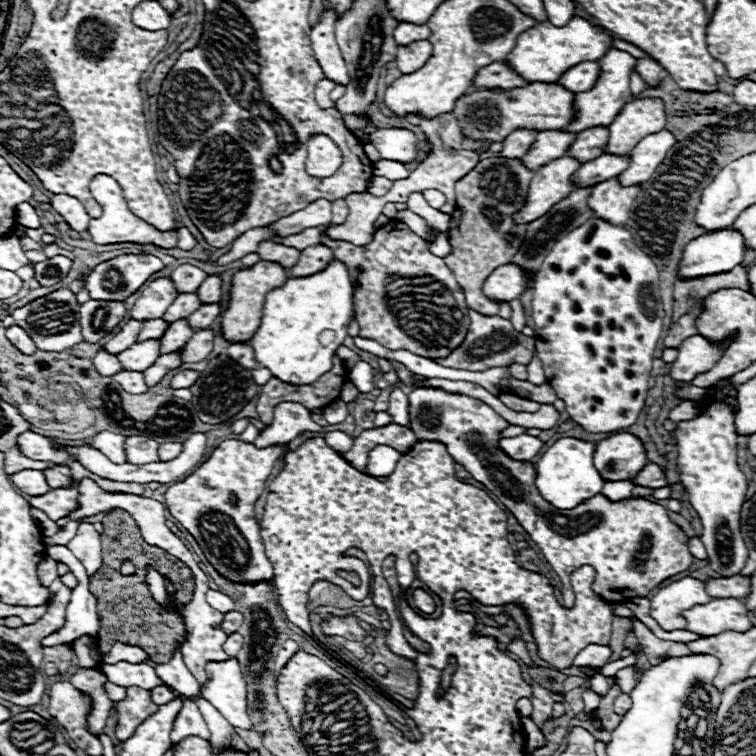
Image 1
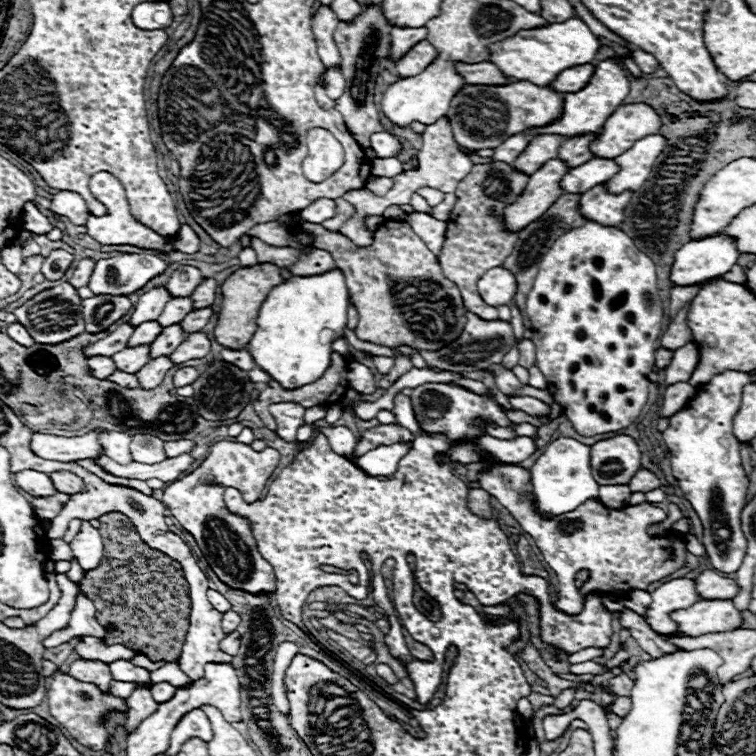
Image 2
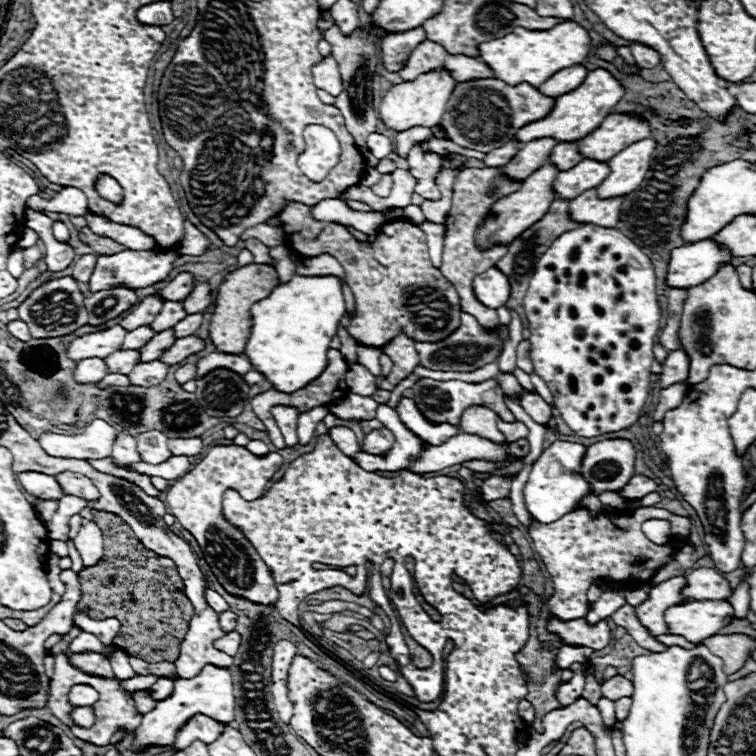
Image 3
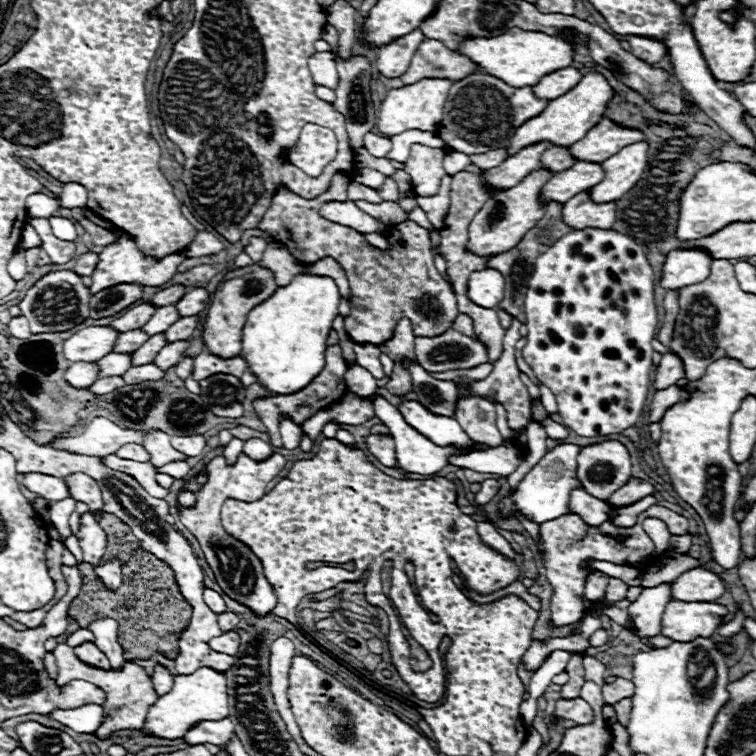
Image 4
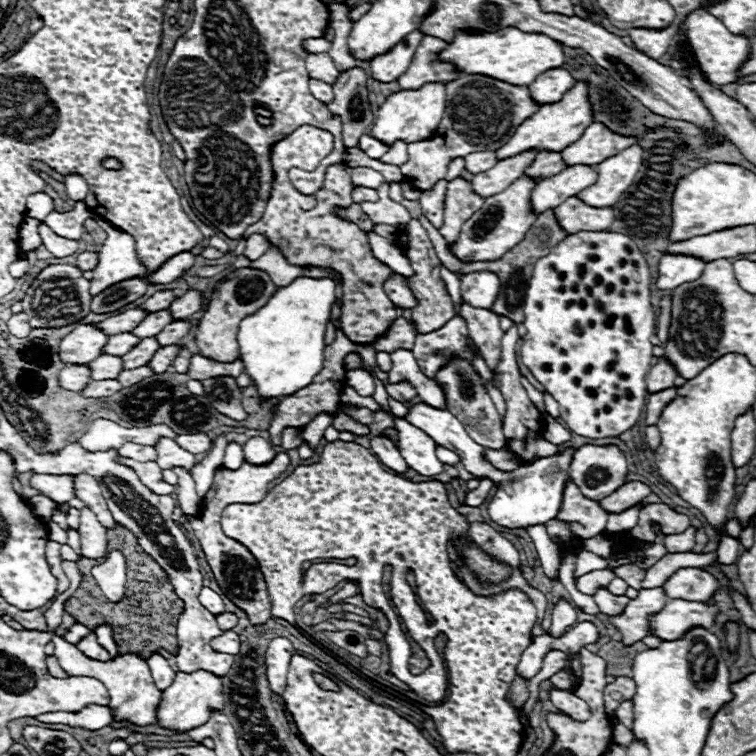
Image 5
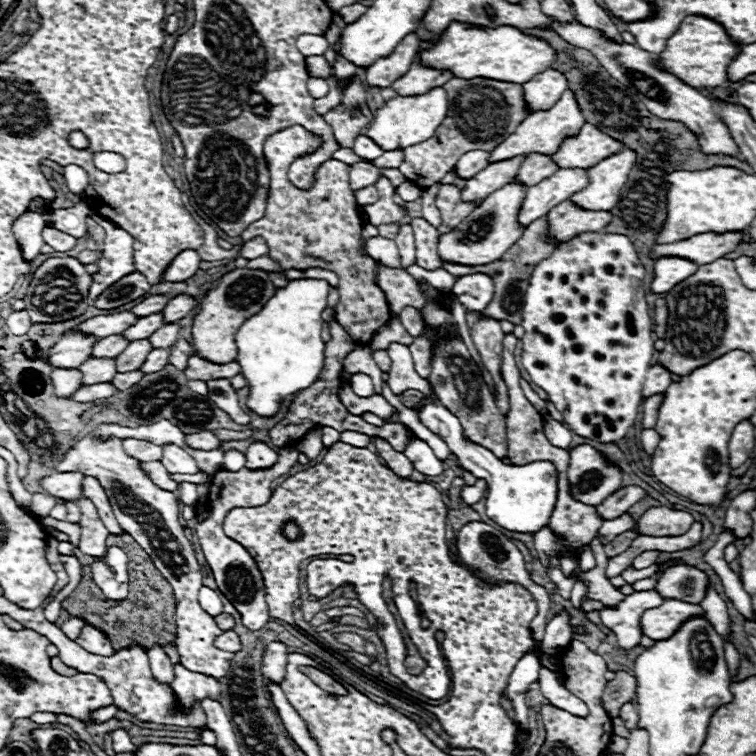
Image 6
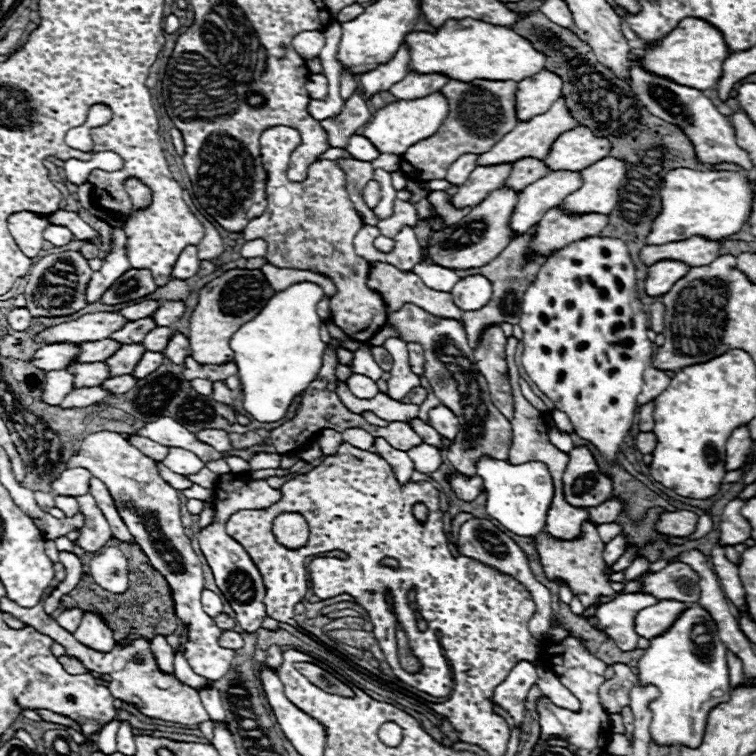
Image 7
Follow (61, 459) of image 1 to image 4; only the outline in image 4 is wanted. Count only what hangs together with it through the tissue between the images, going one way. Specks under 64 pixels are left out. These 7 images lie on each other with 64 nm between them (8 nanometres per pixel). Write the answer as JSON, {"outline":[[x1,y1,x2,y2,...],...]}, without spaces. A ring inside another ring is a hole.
{"outline":[[94,418,86,424,84,434,74,438,56,438,50,442,50,448,70,450,72,454,90,454,90,456,110,456,126,442,142,442,144,432,134,432,116,426,106,418]]}

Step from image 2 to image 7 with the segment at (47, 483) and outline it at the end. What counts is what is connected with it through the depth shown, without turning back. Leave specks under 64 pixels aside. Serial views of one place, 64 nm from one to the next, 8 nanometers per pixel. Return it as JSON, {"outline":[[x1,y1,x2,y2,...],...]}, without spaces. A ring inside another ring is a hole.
{"outline":[[68,468,52,484,56,496,78,496,88,492,88,480,92,474,86,468]]}

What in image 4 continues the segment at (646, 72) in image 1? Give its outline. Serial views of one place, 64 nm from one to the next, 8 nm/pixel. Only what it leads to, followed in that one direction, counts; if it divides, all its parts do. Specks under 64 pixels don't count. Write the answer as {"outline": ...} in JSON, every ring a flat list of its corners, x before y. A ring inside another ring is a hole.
{"outline":[[630,36,626,40,632,46,632,54,638,56,638,58,642,58,644,62,656,64,666,54,666,48,660,42,656,42,656,40,648,40,648,38,640,38,640,36]]}

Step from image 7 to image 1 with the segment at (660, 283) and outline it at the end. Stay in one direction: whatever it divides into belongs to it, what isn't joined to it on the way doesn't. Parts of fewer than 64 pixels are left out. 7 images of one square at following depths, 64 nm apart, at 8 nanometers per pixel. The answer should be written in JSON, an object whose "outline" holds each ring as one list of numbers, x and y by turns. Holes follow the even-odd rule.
{"outline":[[726,228,708,232,704,236,694,238,682,252,680,260,680,278,698,278,708,274,728,272,734,266,742,264,746,254,744,238,738,230]]}

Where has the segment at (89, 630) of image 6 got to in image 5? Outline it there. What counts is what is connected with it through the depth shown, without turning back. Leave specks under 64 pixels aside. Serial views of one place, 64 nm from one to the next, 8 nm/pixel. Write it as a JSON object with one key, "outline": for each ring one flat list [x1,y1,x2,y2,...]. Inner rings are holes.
{"outline":[[90,634,86,636,82,642,76,644,78,650,82,650,82,654,86,654,88,658,94,658,94,660,100,660,100,662,108,662,110,660,110,654,96,642,96,636]]}

